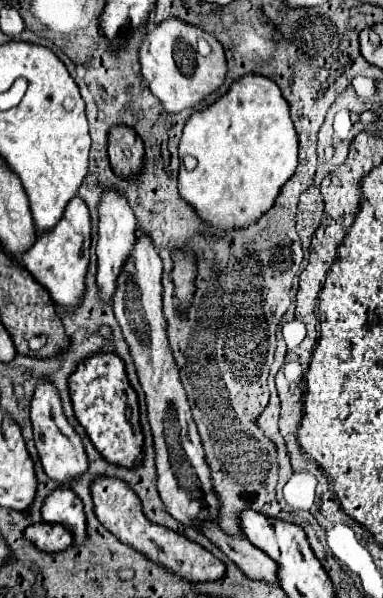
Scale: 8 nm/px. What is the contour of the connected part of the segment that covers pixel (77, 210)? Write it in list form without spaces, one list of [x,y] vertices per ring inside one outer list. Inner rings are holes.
[[[76,195],[70,199],[58,227],[50,231],[36,231],[34,245],[24,251],[20,257],[22,265],[32,273],[32,277],[46,287],[50,297],[54,299],[56,307],[74,313],[76,307],[82,303],[82,295],[86,291],[86,271],[90,263],[90,215],[86,203]]]

